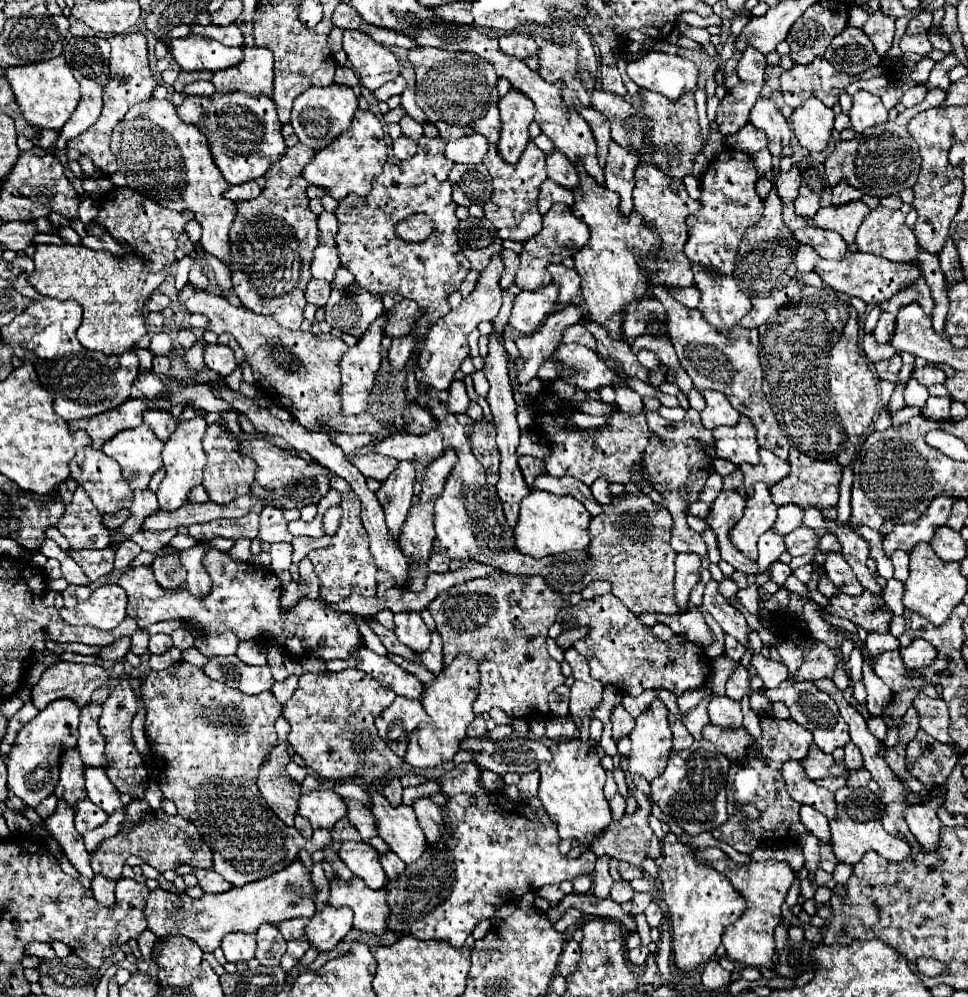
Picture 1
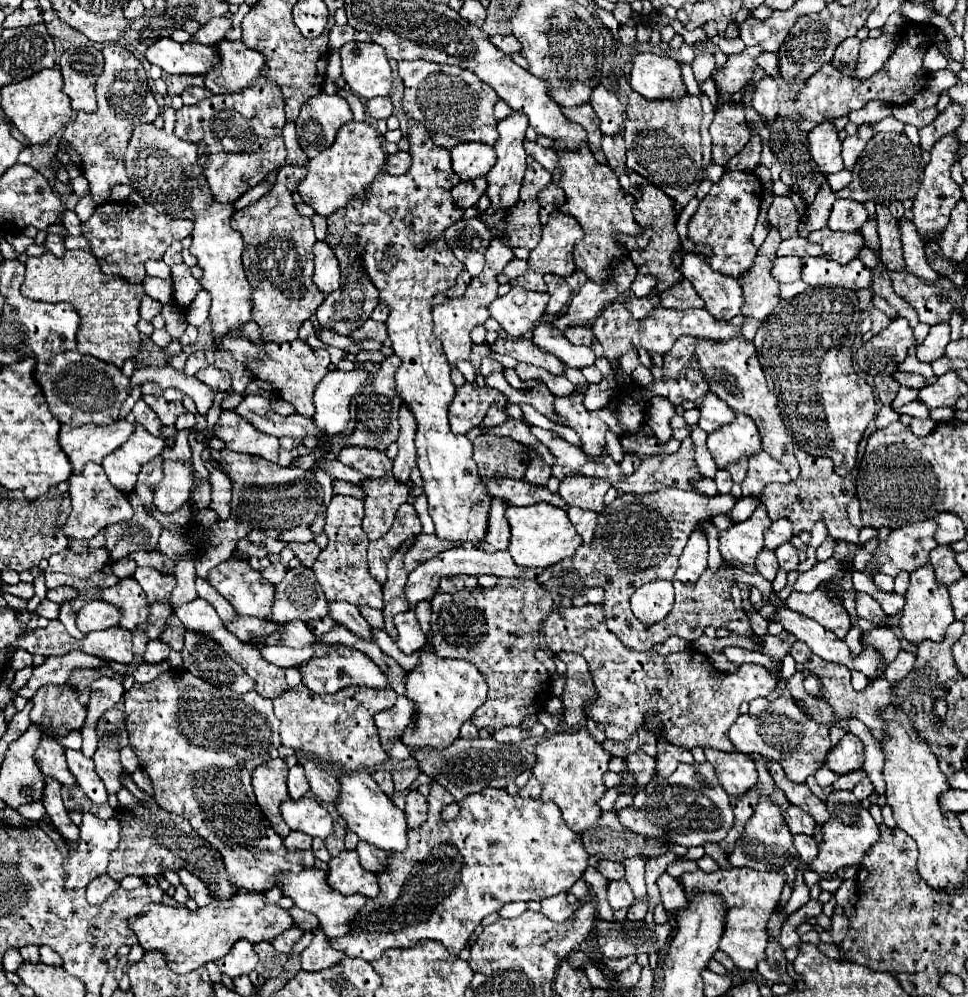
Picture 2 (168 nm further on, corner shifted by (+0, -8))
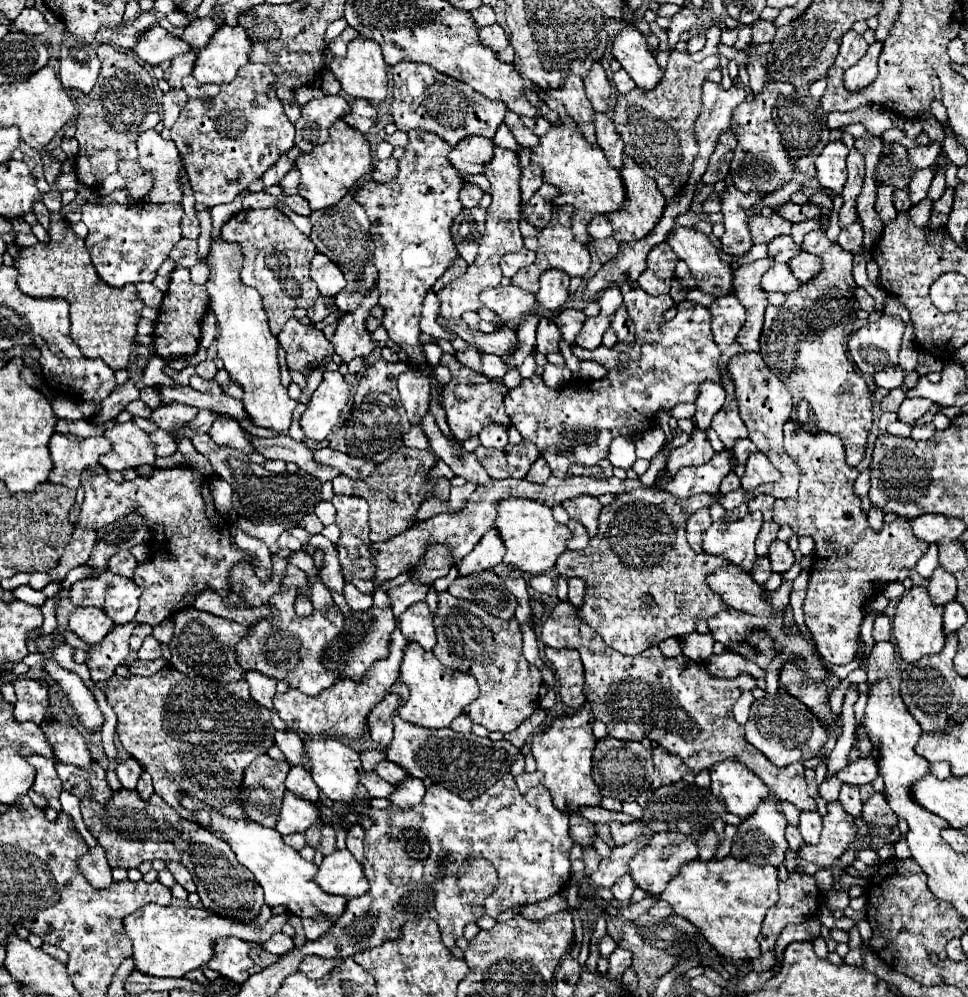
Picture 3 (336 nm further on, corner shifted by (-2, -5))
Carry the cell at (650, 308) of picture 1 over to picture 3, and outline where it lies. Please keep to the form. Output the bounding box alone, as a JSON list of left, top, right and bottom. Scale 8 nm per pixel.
[600,286,622,314]

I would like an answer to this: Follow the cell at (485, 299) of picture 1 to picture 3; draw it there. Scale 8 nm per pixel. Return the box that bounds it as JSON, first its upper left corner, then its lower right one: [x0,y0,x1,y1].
[436,148,524,320]

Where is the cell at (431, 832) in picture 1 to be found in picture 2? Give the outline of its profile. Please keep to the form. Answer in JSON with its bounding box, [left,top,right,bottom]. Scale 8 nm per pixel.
[406,791,426,827]

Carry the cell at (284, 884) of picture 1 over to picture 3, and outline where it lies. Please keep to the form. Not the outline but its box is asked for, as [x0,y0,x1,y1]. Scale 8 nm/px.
[124,904,288,978]

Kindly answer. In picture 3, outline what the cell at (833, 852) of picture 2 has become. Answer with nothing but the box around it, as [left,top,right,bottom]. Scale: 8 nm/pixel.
[798,802,856,866]

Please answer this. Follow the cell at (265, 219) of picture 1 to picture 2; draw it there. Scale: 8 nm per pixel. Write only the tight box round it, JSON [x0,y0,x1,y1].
[230,163,324,343]

